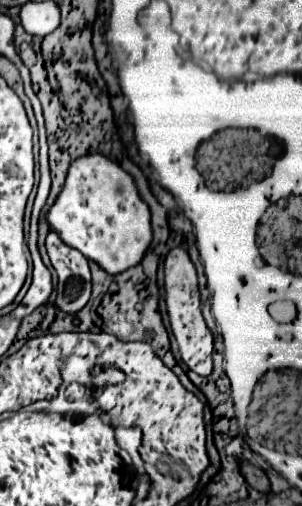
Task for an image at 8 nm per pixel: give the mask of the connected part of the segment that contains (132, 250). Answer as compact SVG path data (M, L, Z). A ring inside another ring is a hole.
M100 153L72 161L64 189L48 213L48 223L66 245L82 251L110 275L140 263L152 241L150 211L140 199L132 175Z

